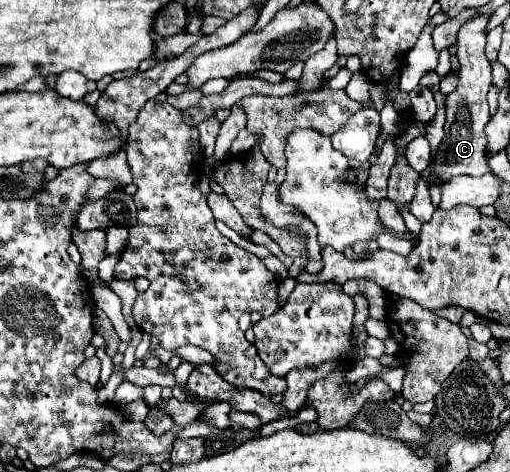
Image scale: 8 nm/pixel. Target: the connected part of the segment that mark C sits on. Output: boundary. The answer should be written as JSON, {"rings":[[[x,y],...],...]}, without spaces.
{"rings":[[[475,16],[467,24],[461,26],[457,36],[457,58],[459,58],[459,86],[451,92],[445,100],[447,104],[447,122],[445,122],[445,136],[437,148],[433,164],[421,172],[421,178],[431,184],[431,176],[439,176],[441,184],[453,176],[483,176],[491,172],[485,148],[485,126],[491,118],[487,92],[491,86],[491,62],[485,56],[485,26],[489,16]]]}

